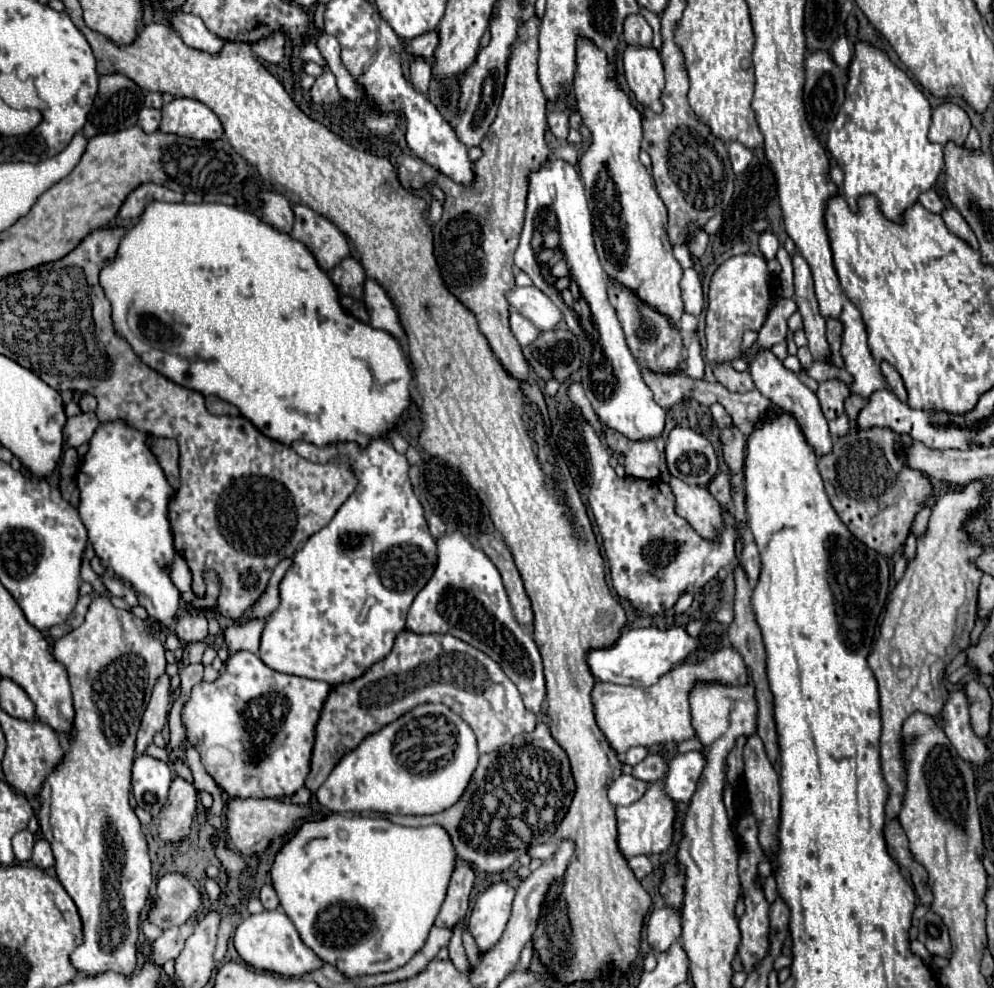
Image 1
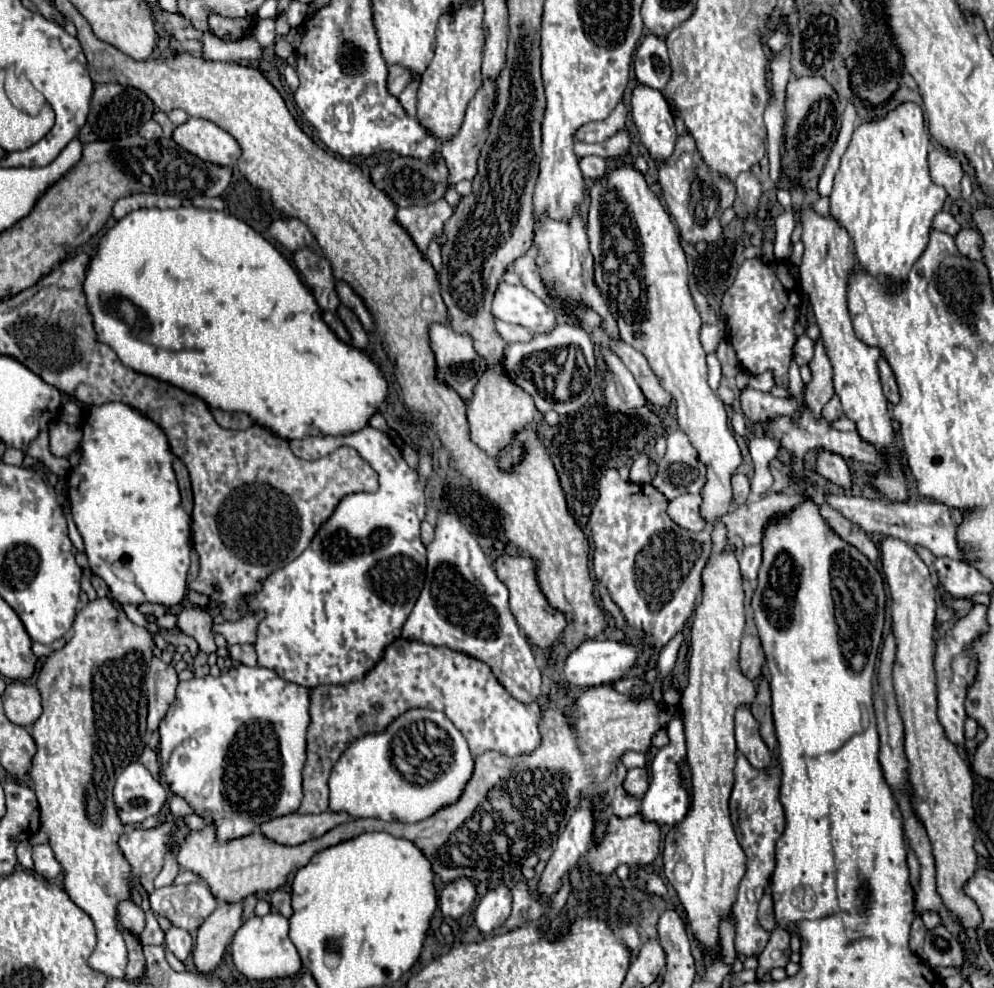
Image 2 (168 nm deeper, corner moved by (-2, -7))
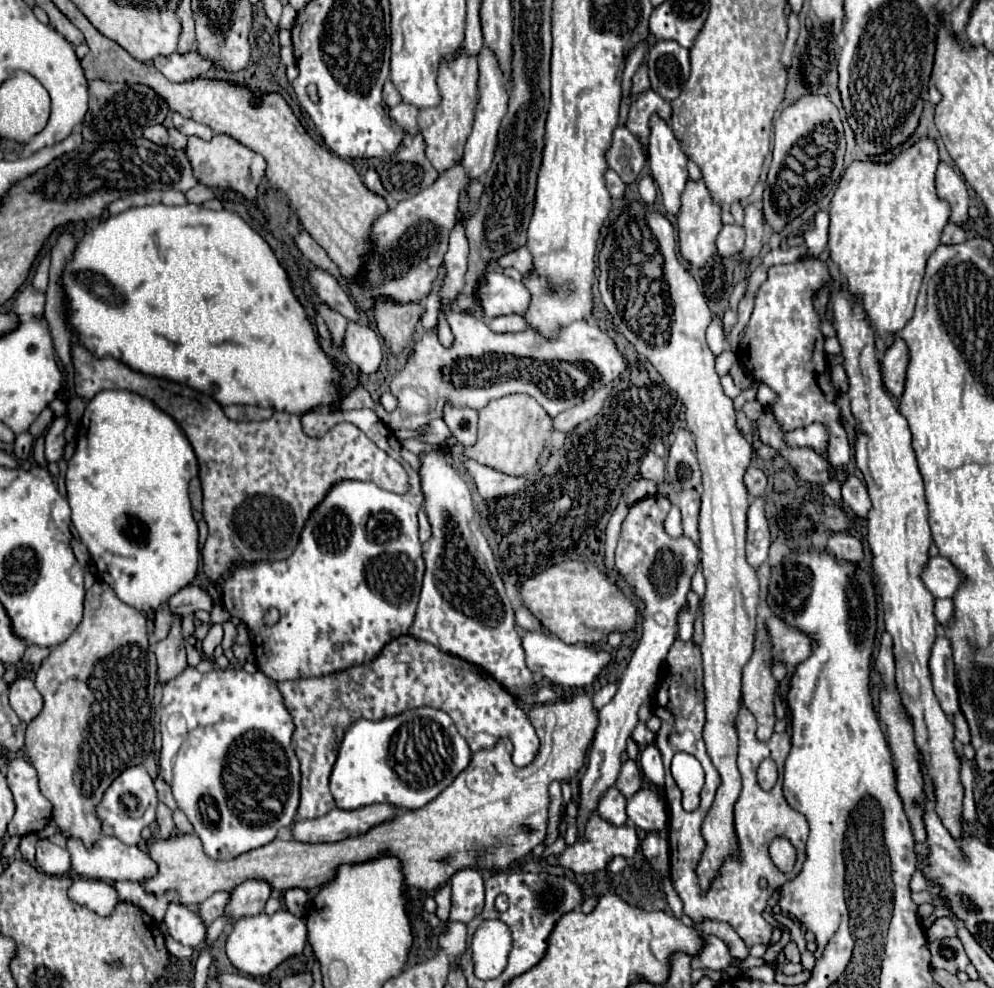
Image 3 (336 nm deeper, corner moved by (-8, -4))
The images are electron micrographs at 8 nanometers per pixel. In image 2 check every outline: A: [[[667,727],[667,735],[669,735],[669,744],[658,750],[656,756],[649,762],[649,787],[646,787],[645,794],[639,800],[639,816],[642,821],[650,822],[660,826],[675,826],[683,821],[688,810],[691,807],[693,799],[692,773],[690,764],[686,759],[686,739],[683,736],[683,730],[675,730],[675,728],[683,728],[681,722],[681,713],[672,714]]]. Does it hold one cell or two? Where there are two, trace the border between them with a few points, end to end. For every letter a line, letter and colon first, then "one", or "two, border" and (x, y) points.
A: two, border (685, 759), (678, 768), (678, 777), (690, 801)

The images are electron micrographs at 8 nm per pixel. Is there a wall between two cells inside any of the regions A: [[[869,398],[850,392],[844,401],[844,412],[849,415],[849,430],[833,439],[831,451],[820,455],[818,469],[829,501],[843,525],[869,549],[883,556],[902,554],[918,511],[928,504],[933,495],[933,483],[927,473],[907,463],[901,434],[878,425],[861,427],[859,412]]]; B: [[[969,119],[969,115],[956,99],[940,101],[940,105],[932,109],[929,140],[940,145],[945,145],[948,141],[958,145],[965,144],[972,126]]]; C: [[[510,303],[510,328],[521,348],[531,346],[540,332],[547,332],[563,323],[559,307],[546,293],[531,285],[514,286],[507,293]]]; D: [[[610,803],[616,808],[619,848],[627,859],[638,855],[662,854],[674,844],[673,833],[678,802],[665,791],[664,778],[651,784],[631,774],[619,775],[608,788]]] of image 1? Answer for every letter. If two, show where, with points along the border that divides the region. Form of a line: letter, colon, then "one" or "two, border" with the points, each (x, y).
A: one
B: one
C: two, border (511, 309), (516, 309), (540, 331)
D: two, border (649, 785), (639, 798), (629, 804), (619, 805), (616, 808)

